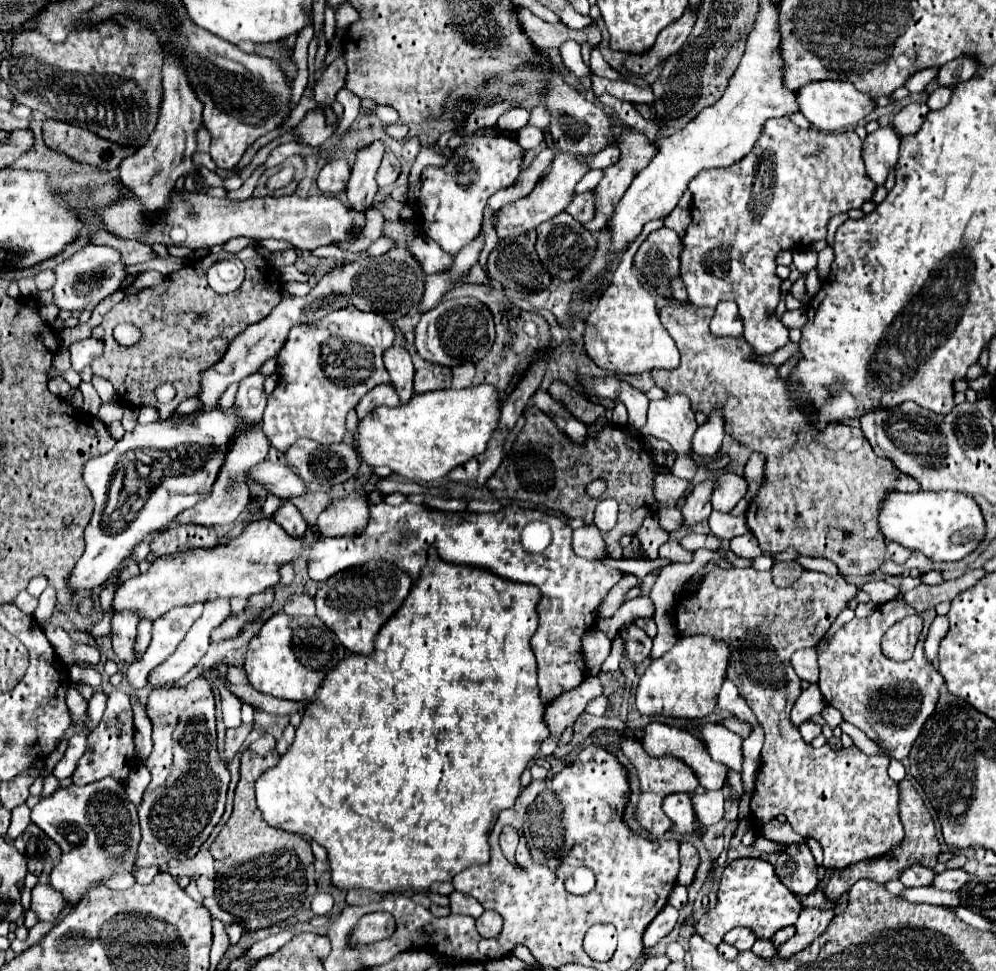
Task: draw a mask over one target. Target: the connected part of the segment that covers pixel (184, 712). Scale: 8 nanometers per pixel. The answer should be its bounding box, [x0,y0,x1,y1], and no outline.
[137,688,229,866]

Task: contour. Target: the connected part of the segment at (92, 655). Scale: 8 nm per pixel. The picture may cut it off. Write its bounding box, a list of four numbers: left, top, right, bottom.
[41,624,99,666]

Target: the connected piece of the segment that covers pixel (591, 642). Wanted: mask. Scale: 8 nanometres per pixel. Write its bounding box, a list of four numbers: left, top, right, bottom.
[581,624,611,678]

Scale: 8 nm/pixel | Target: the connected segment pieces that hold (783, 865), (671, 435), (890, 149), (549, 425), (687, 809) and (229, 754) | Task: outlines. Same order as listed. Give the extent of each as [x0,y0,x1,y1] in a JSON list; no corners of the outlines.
[[775,844,819,896],[643,394,697,478],[863,128,901,186],[487,406,659,558],[663,794,695,836],[223,724,253,762]]

